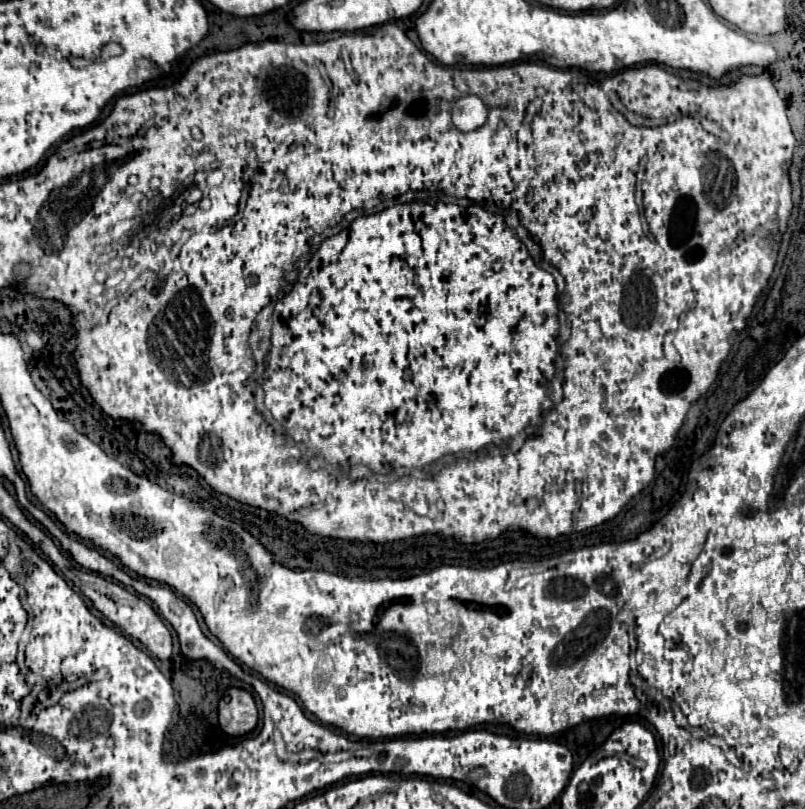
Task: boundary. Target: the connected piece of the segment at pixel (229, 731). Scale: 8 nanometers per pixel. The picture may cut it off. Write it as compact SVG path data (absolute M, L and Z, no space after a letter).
M228 689L218 707L220 729L228 737L242 737L250 733L258 723L258 709L252 695L244 689Z

